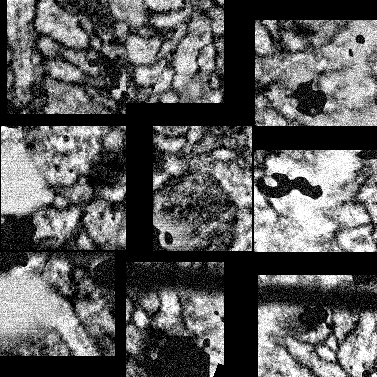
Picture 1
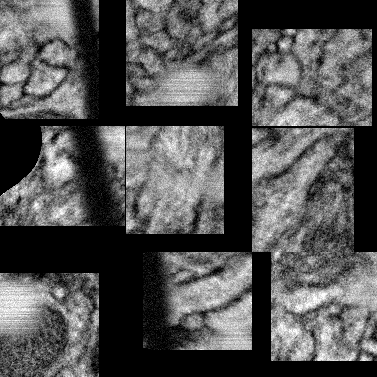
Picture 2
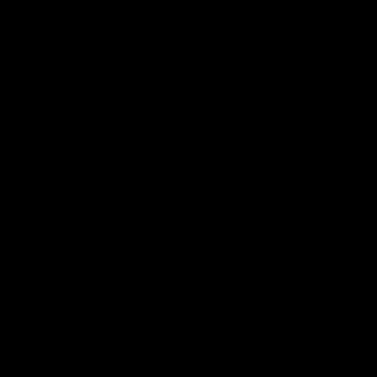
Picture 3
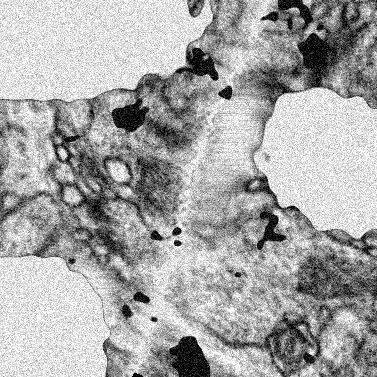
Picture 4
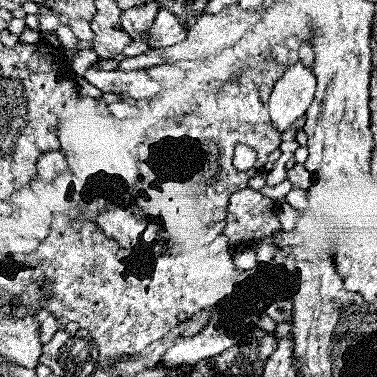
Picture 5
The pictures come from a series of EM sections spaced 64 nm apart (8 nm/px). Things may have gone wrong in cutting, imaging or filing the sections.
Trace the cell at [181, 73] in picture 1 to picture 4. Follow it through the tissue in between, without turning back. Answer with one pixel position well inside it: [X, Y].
[228, 6]

